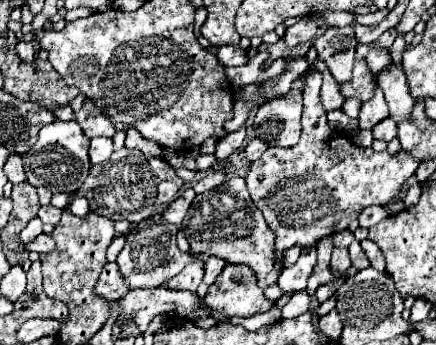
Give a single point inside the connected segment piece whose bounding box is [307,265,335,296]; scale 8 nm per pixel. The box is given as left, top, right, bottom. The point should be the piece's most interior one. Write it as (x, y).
(321, 273)

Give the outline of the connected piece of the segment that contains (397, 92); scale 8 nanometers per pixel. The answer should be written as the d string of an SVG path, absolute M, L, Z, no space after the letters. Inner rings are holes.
M392 65L390 71L384 71L378 75L378 85L384 91L384 97L386 97L386 103L390 109L390 119L394 123L408 119L408 115L414 109L414 99L408 95L404 71L400 67Z

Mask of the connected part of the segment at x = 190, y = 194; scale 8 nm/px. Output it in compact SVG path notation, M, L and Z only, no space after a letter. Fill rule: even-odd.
M186 189L176 201L172 201L172 203L166 207L166 211L162 213L164 221L168 221L168 223L172 223L172 225L182 225L182 219L184 219L184 215L186 215L188 207L192 205L192 199L194 199L194 197L196 197L194 189Z

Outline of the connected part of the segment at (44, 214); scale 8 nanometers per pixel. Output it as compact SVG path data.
M52 205L40 207L38 217L42 219L42 223L52 223L52 225L56 225L56 223L60 221L60 209L56 209L56 207L52 207Z

